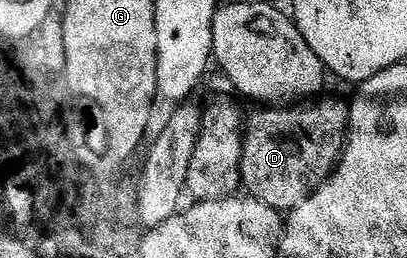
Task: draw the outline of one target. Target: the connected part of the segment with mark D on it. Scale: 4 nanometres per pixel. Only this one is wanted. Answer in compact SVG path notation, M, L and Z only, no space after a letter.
M325 98L284 109L257 109L261 111L255 112L245 127L245 140L241 143L241 183L252 198L279 213L292 211L329 178L345 148L349 103Z

